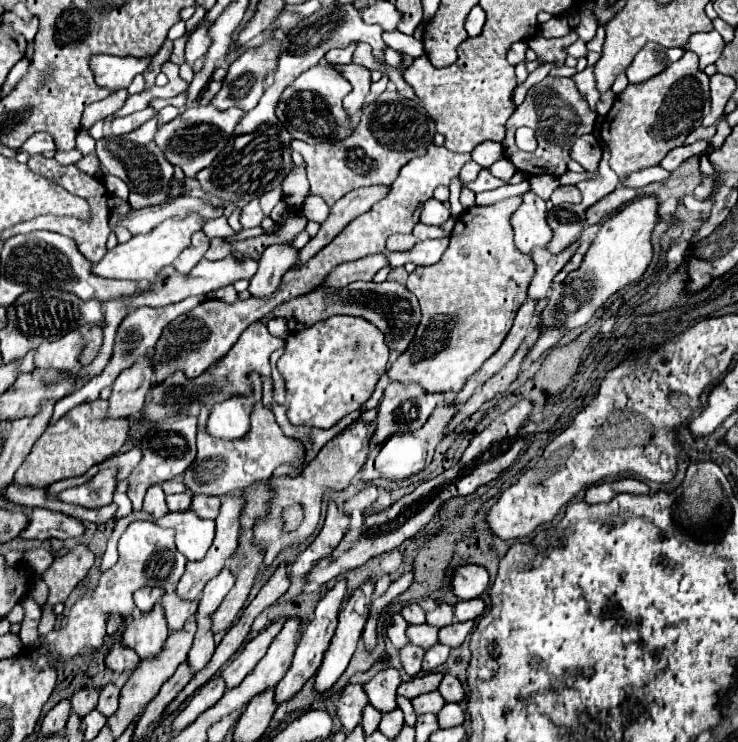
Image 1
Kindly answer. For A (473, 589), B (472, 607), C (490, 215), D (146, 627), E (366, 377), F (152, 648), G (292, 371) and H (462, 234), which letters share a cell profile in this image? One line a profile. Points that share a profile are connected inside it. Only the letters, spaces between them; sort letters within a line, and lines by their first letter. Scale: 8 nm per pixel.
A
B
C H
D F
E G

